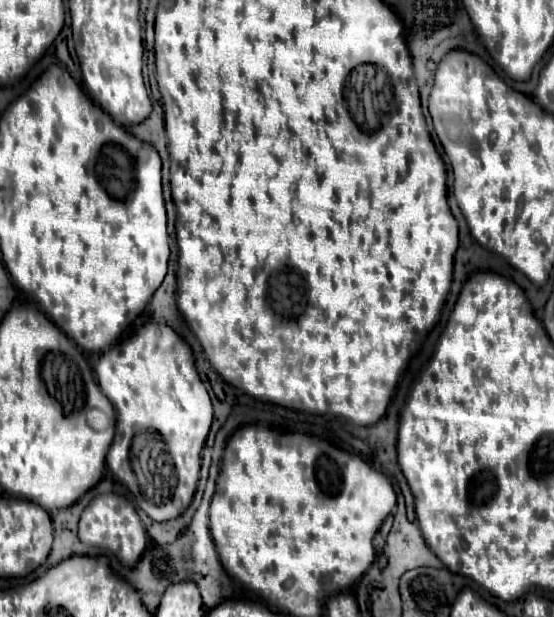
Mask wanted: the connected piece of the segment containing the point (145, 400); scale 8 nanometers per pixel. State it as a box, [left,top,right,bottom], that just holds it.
[94,324,212,522]

